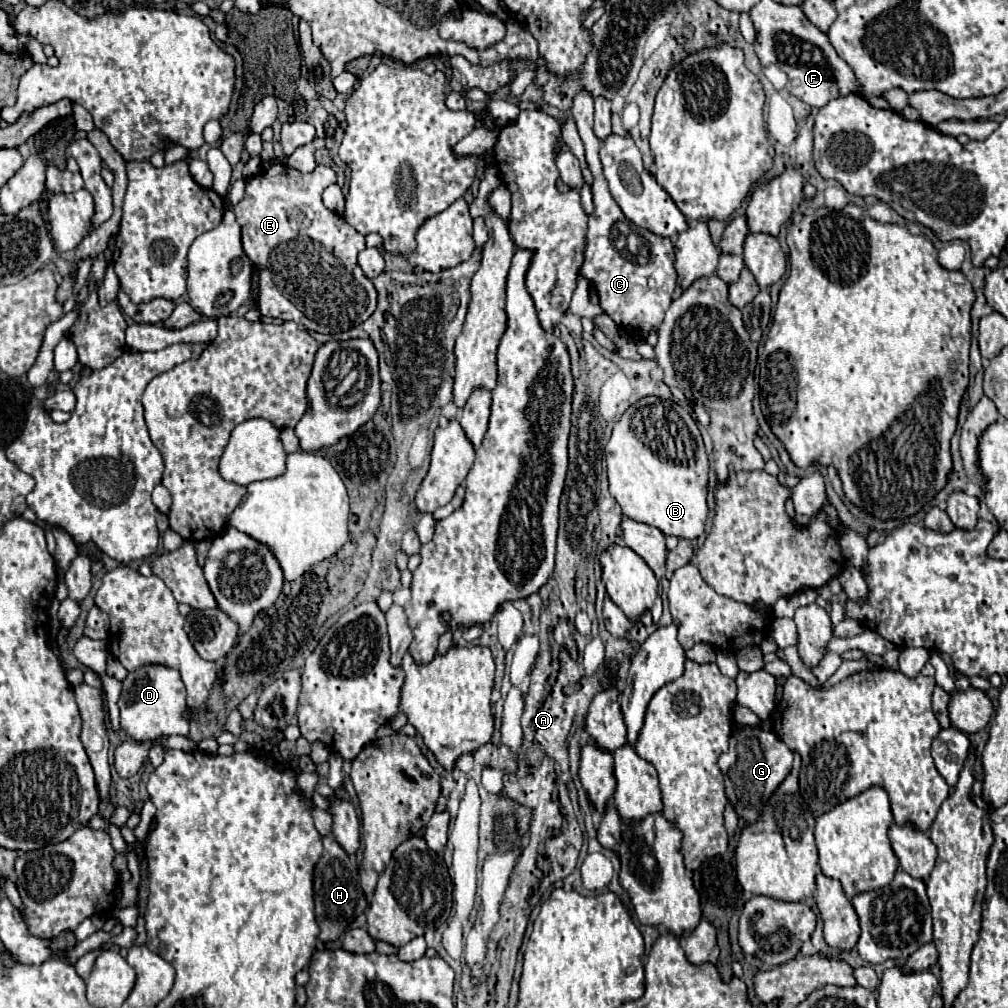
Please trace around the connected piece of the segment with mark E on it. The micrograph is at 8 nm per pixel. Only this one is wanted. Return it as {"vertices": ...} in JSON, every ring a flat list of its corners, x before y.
{"vertices":[[277,162,267,172,247,180,245,196,233,208,235,218,241,226,243,250,249,256,249,260,259,268,261,314,281,320,293,320,305,326,307,330,323,334,337,334,349,330,351,326,363,324,377,308,377,290,357,264,357,256,365,248,365,236,359,234,351,224,347,224,341,214,335,214,329,208,325,208,321,200,323,190,335,182,337,176,329,166,319,164,313,172,301,174,299,170,283,162]]}

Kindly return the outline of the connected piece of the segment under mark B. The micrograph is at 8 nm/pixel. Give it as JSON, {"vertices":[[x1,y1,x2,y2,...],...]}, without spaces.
{"vertices":[[657,396,631,404,605,446,609,492,627,518,659,528,665,536,699,538,707,520,709,462,691,412]]}

